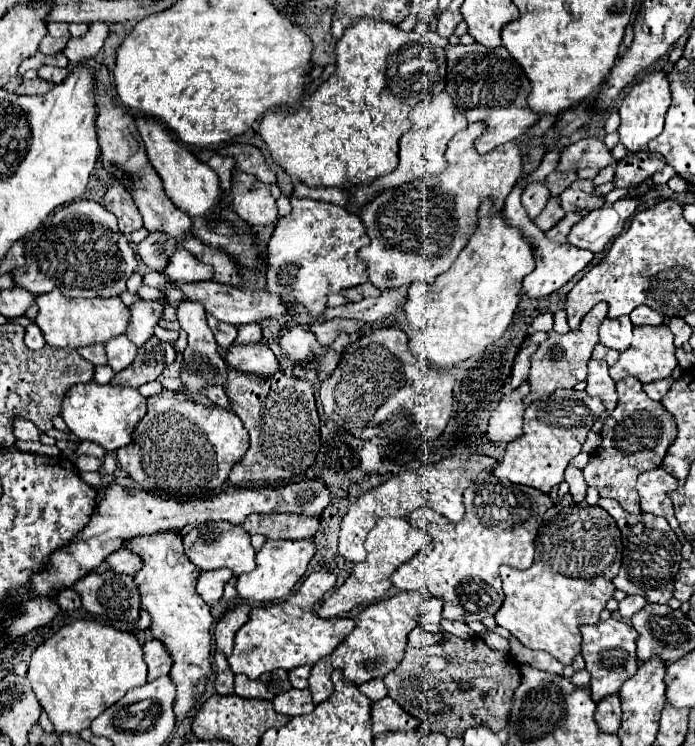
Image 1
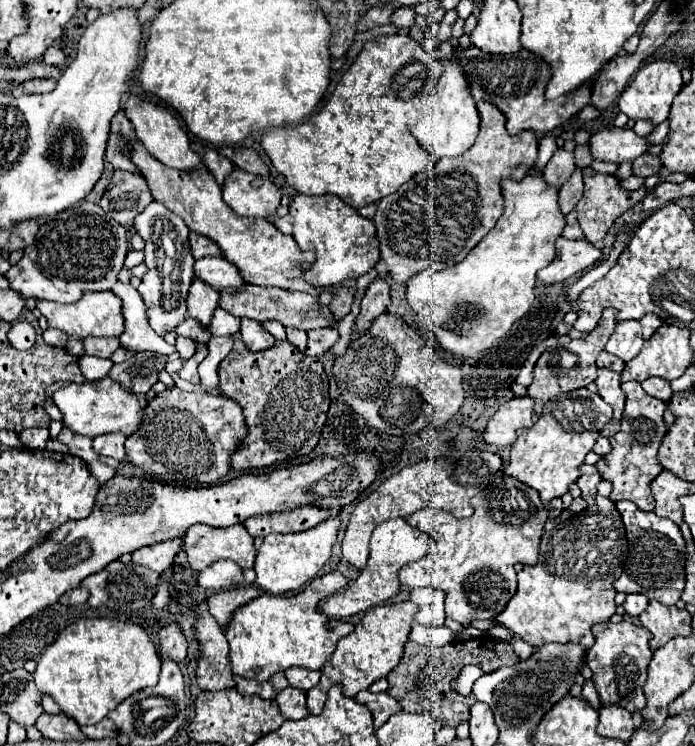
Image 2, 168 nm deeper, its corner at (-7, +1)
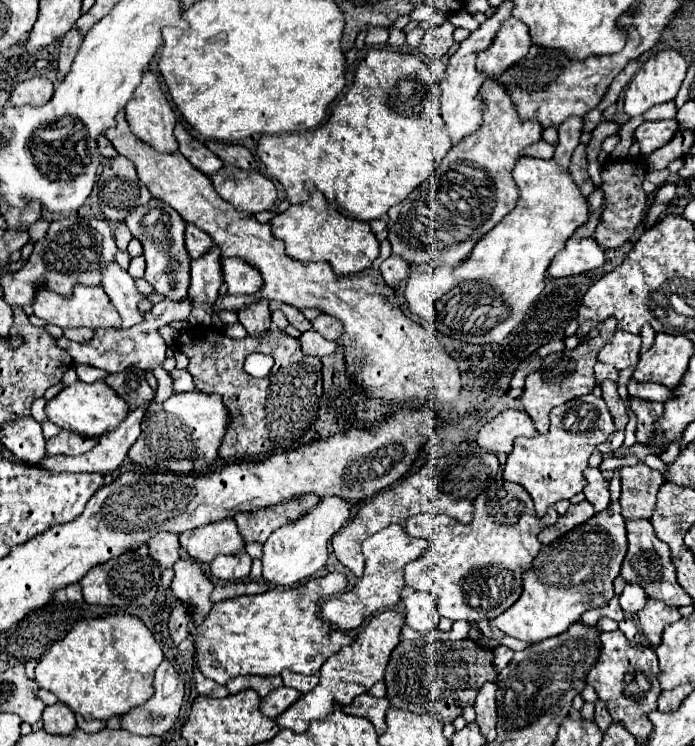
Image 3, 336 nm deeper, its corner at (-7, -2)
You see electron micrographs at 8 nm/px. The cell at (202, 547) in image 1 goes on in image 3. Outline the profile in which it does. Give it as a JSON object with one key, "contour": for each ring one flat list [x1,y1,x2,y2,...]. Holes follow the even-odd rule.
{"contour":[[232,518,186,530,180,534,180,544,200,564,210,564,218,554,236,554,244,550,244,540]]}

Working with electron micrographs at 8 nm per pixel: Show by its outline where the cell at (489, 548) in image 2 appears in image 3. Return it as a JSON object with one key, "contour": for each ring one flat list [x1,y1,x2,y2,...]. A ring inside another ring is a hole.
{"contour":[[416,514,406,520,404,532,414,538,428,540,428,556,420,556,414,564,406,564,406,586,422,592,430,592,438,600,440,616,450,620,482,620,496,618,506,612,522,592,522,574,530,568,532,560,540,552,542,544,538,542,538,534,544,528,542,520,524,520,524,524,516,524,516,528,504,528,504,524,496,524,496,520,488,520,488,516,474,516,472,524,460,524,448,516,434,514]]}

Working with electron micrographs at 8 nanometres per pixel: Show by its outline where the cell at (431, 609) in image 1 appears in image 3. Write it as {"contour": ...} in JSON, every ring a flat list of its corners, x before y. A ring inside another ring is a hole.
{"contour":[[412,592,410,596,406,596,404,600,404,620,410,628,428,634,432,630,438,628,440,622,440,614,436,608,436,598,428,592]]}

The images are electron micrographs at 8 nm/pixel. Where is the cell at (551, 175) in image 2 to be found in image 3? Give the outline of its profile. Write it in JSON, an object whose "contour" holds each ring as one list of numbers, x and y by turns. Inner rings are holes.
{"contour":[[572,116,572,120,566,120,558,128,558,146,554,152,554,160,564,168,568,168,570,156,572,156,574,148,580,144,582,126,584,126,584,120,580,116]]}

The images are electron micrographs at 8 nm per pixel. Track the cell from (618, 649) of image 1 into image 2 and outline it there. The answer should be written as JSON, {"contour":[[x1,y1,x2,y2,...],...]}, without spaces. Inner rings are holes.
{"contour":[[630,621,598,623,592,627,592,633,596,641,594,647,586,653,586,663,594,673,592,679,602,705,618,703,626,707,630,713,638,713,644,707,642,685,646,681,646,667,652,659,652,651,648,647,650,633,644,627,638,627]]}

